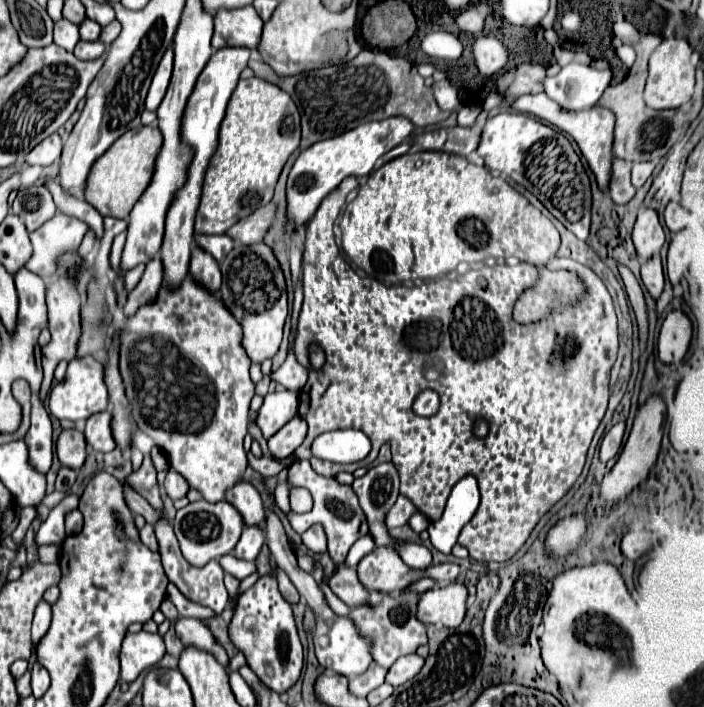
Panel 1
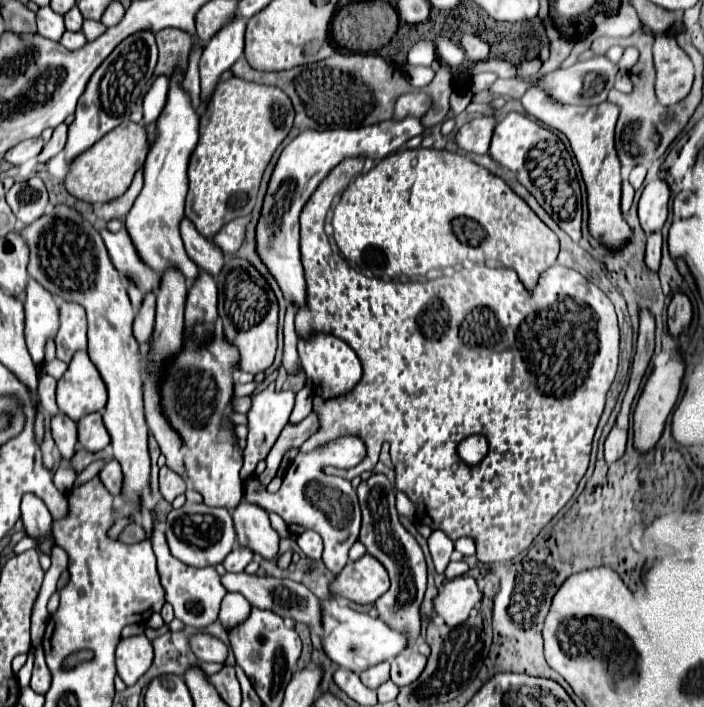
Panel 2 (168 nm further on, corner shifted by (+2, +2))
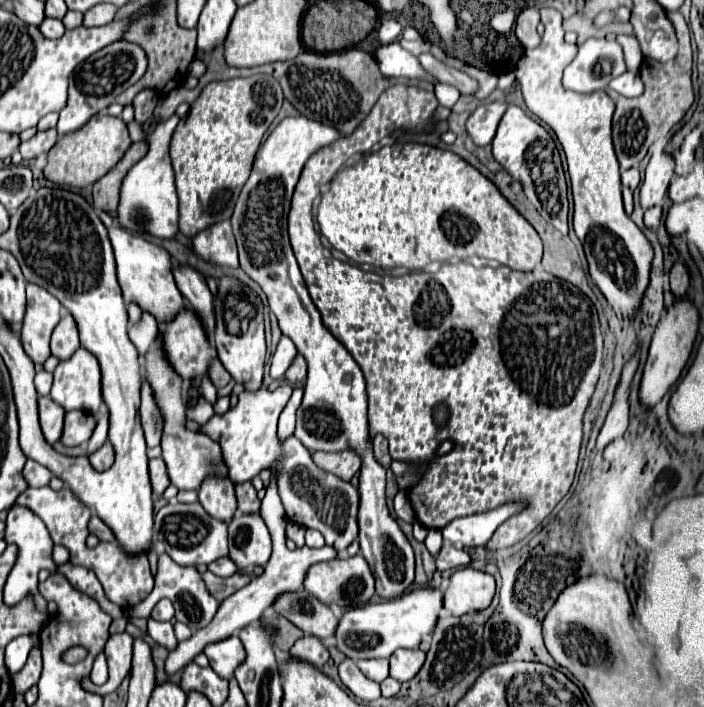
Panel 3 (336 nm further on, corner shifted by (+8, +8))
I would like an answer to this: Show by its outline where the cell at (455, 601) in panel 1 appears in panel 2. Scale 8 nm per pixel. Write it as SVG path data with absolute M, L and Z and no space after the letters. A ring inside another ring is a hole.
M458 576L450 580L444 592L434 598L434 610L446 620L448 626L458 626L470 616L470 612L476 608L476 604L480 604L480 600L482 592L478 590L476 580L470 576Z

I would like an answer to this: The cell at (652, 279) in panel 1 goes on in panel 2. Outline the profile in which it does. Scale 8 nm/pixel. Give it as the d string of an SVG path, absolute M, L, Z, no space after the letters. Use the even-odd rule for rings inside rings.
M660 232L648 234L646 264L648 264L650 270L658 270L658 266L660 266L660 250L662 250L662 234Z

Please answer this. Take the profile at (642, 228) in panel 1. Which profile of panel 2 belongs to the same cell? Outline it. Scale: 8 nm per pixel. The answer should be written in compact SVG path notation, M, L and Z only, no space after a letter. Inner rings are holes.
M652 178L644 186L644 192L638 202L638 216L646 234L650 234L652 230L662 230L668 218L668 200L670 188L664 178Z

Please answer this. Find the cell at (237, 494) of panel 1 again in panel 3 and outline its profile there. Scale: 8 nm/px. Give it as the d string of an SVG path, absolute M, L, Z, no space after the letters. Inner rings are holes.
M236 512L228 522L230 558L238 568L264 566L272 554L272 536L258 514Z

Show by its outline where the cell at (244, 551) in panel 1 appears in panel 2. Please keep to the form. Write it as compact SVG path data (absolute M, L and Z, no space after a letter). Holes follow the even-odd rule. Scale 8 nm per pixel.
M236 546L232 554L228 554L228 558L222 562L222 566L226 568L226 572L244 572L250 560L252 560L252 554L248 554L248 550L244 550L242 546Z

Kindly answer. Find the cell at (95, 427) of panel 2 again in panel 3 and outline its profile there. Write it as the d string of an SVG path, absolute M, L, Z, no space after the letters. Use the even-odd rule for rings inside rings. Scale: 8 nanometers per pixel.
M82 410L66 412L64 420L64 432L62 432L62 444L64 446L80 446L90 440L92 432L96 428L96 418Z

